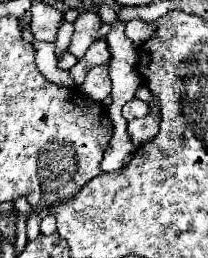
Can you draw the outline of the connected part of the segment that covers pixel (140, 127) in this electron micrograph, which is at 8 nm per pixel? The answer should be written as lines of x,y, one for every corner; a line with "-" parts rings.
153,94
151,100
151,110
145,118
141,120
132,120
128,123
128,134
131,142
136,148
142,146
147,140
150,140
159,130
159,120
161,120
161,110
159,110
159,100

